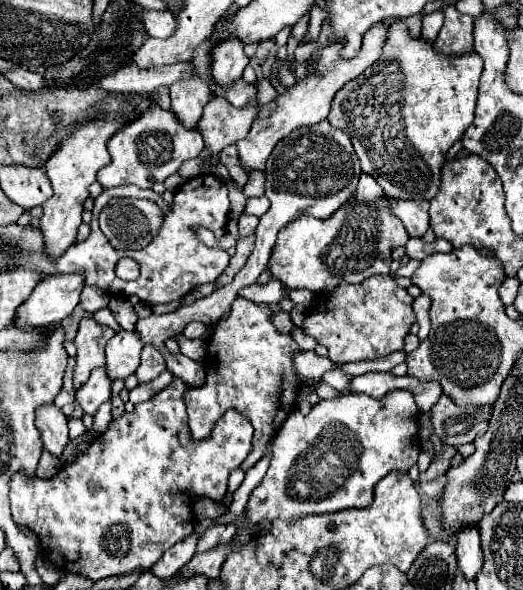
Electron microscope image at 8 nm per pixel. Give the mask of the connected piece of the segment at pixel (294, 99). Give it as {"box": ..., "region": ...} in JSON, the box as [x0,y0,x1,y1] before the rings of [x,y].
{"box":[237,22,389,174],"region":[[[381,22],[381,24],[375,24],[373,28],[369,28],[363,36],[363,44],[361,44],[361,50],[355,58],[347,60],[341,56],[341,48],[343,48],[343,42],[333,42],[329,44],[325,50],[322,51],[318,58],[318,63],[313,70],[311,70],[311,63],[307,68],[305,78],[300,79],[300,83],[296,83],[294,86],[289,86],[283,94],[277,94],[275,98],[275,104],[277,108],[271,112],[269,118],[255,118],[253,120],[253,126],[249,130],[249,134],[237,142],[237,150],[239,150],[239,164],[241,168],[249,174],[253,170],[265,170],[265,162],[271,154],[271,150],[275,148],[275,144],[285,138],[293,128],[299,128],[299,126],[311,126],[311,124],[317,124],[321,120],[327,118],[329,114],[329,108],[331,108],[331,100],[335,96],[335,92],[345,86],[349,80],[357,78],[359,74],[363,74],[369,66],[373,66],[379,58],[381,58],[381,48],[385,46],[385,40],[387,40],[387,32],[389,32],[389,22]]]}

